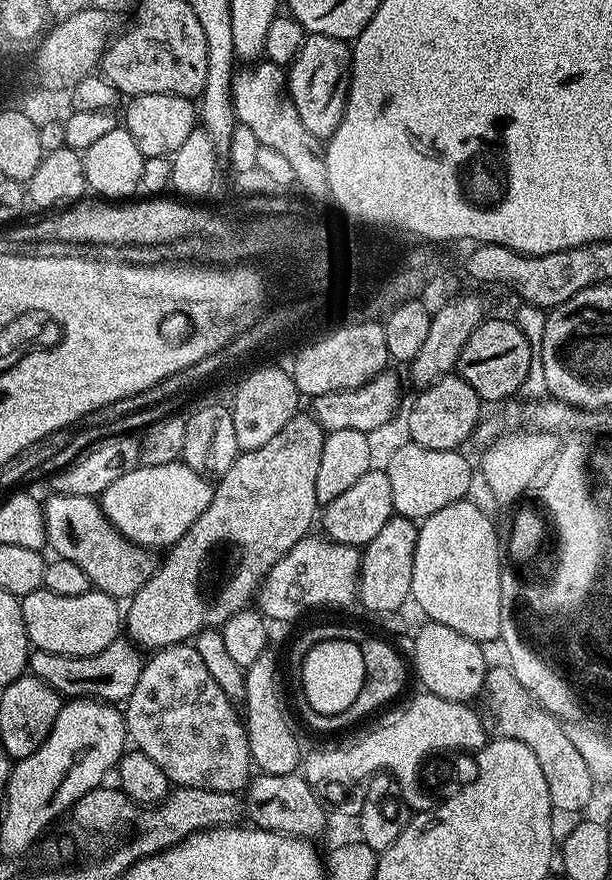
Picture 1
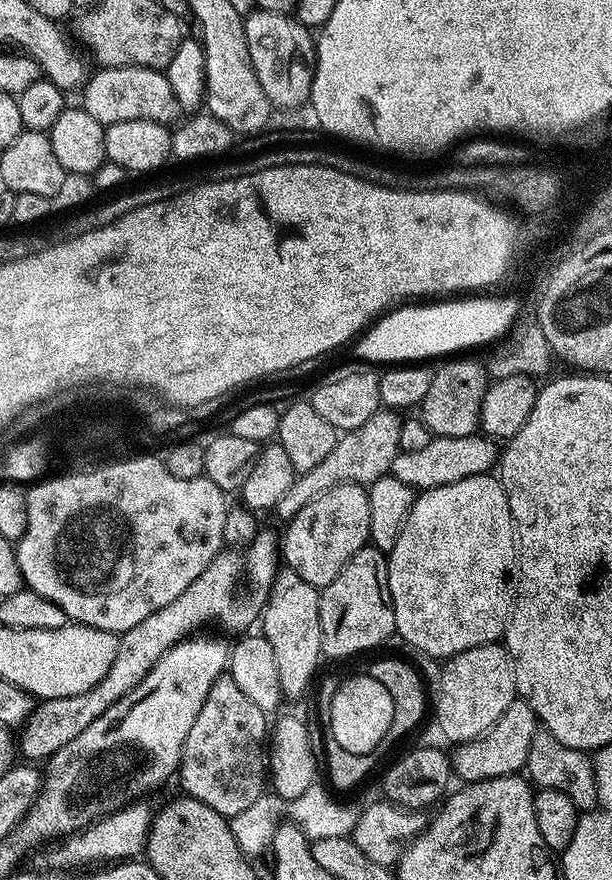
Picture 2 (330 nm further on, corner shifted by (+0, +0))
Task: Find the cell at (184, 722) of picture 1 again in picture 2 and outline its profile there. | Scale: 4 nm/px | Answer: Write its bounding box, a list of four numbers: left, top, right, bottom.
[178,674,270,818]

